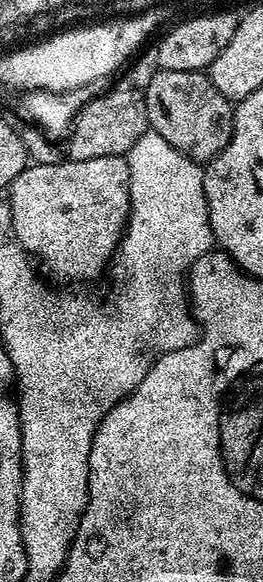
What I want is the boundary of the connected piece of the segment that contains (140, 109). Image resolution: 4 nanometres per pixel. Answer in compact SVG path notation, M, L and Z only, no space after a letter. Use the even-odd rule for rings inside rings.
M122 85L102 90L93 97L79 112L72 126L71 138L68 140L70 159L90 159L91 157L128 156L129 150L150 130L149 113L145 108L144 90Z

